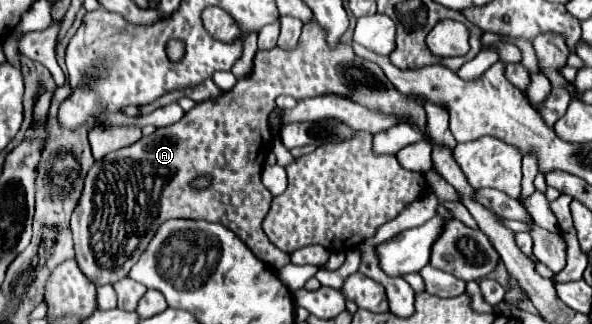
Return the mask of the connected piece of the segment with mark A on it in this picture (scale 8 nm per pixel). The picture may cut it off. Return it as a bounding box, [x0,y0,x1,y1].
[70,22,426,286]

